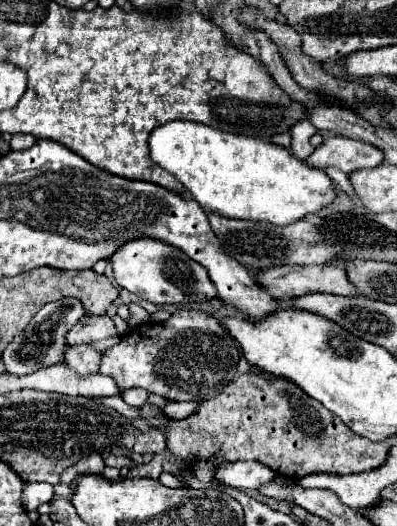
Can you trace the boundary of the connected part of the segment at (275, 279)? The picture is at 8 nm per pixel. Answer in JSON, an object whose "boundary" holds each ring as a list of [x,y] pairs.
{"boundary":[[[283,265],[271,267],[257,275],[261,285],[267,285],[269,293],[279,301],[299,297],[305,293],[335,293],[357,297],[355,285],[349,281],[347,271],[339,265]]]}

